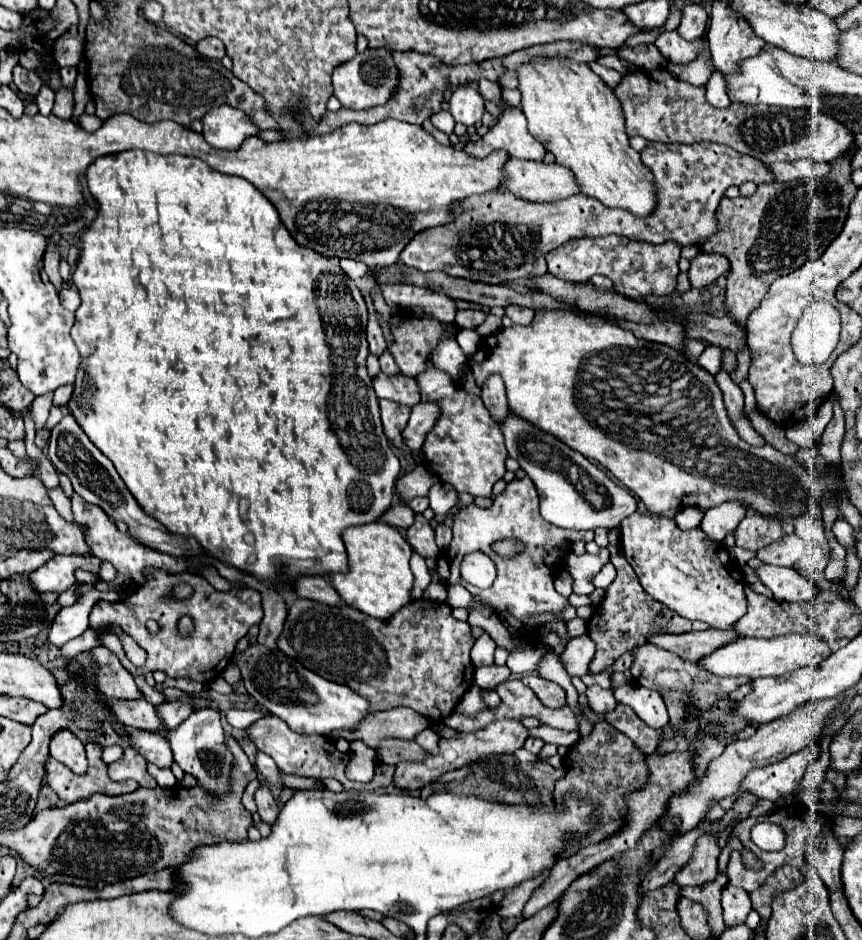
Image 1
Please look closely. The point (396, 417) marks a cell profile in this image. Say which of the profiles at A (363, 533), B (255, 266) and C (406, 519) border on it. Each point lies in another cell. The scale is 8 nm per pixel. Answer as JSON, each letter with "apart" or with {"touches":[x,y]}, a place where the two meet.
{"A":"apart","B":{"touches":[382,426]},"C":"apart"}

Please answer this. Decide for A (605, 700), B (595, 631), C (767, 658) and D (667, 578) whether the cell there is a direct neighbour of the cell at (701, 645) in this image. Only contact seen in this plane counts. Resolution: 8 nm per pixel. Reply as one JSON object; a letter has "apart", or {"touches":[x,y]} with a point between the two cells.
{"A":"apart","B":{"touches":[676,633]},"C":{"touches":[716,648]},"D":{"touches":[720,629]}}

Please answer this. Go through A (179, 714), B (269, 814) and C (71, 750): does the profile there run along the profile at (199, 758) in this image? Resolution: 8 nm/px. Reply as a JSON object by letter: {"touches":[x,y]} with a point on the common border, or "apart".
{"A":{"touches":[181,721]},"B":"apart","C":"apart"}

